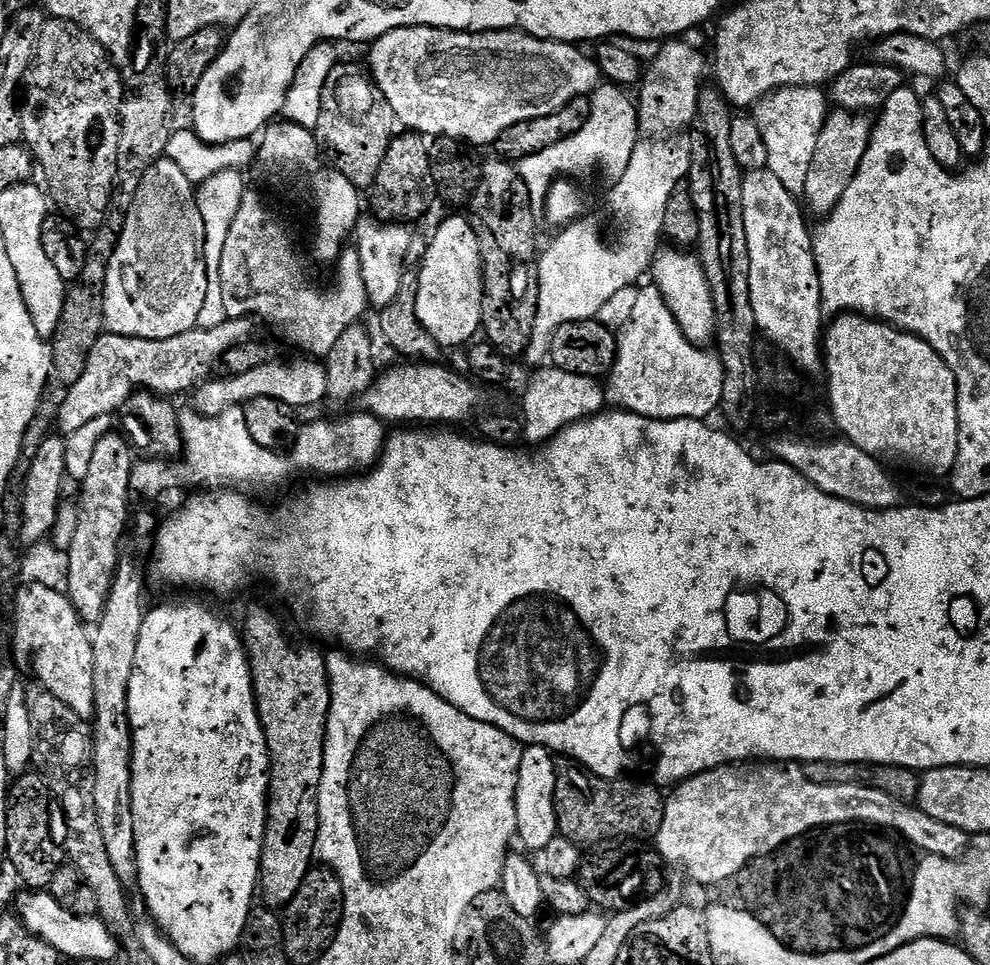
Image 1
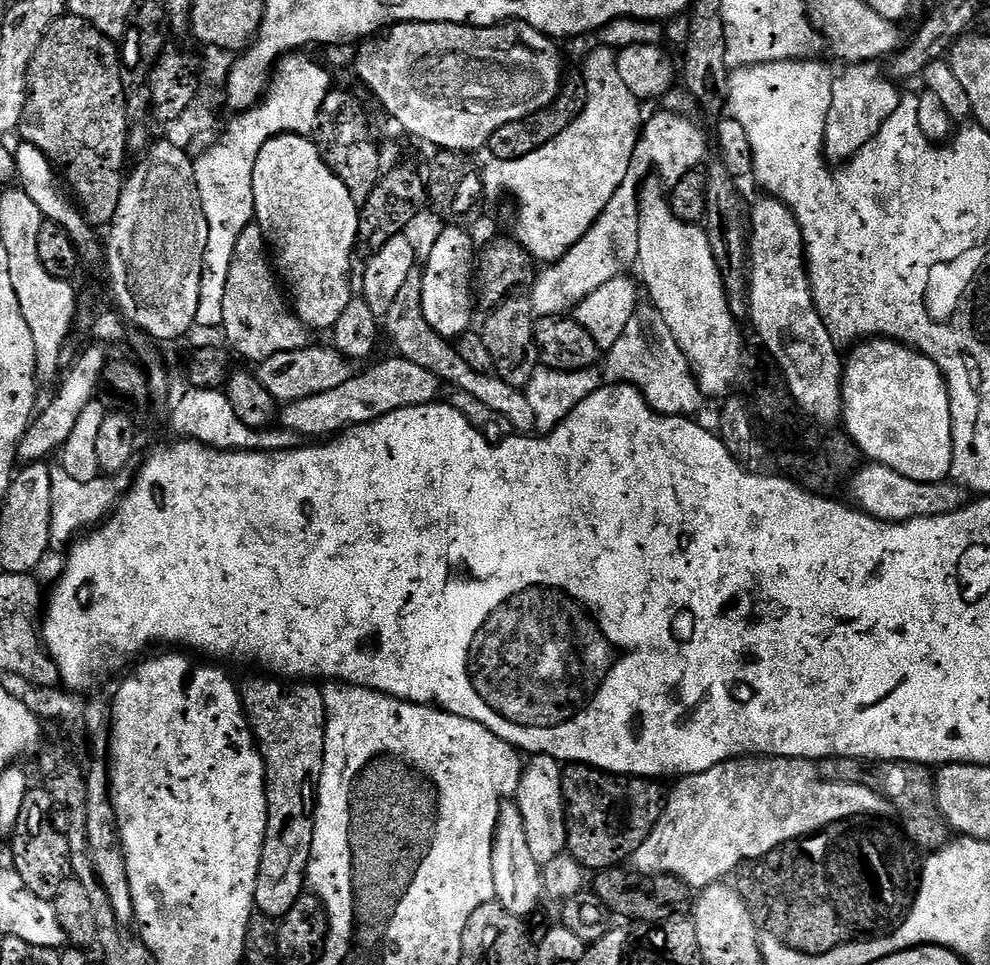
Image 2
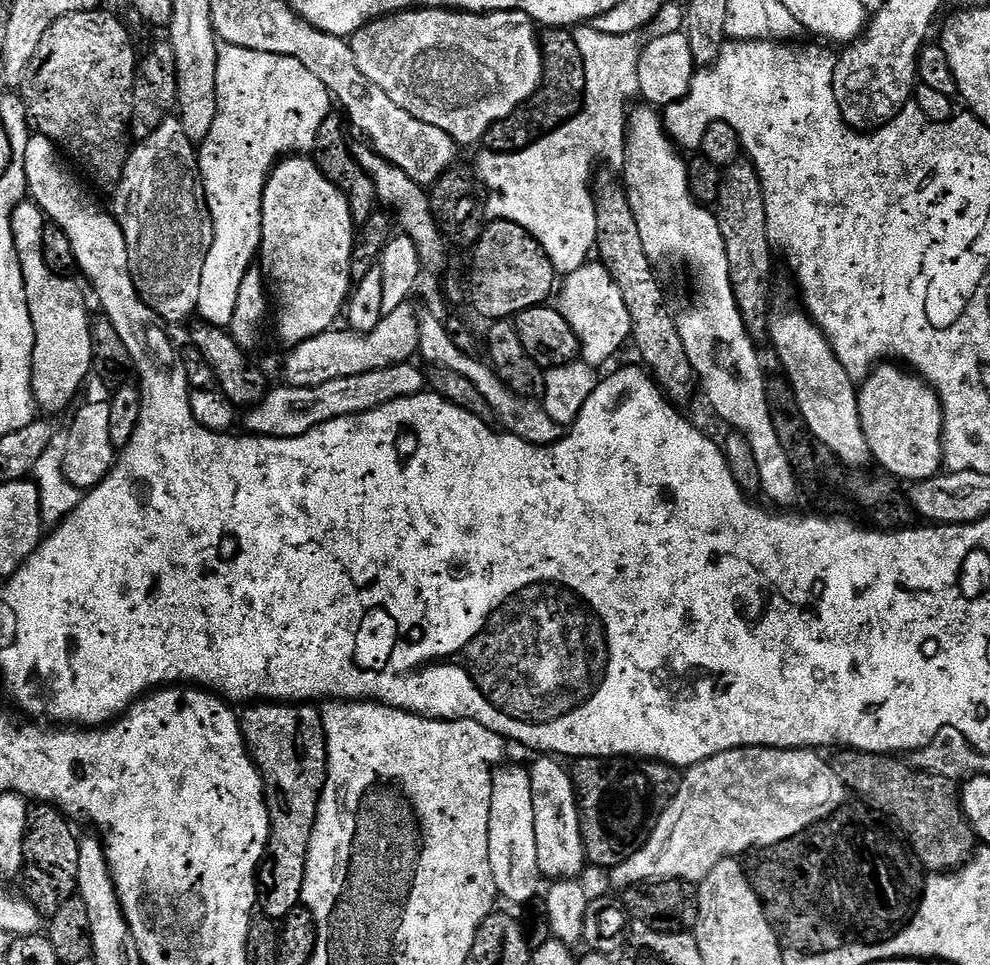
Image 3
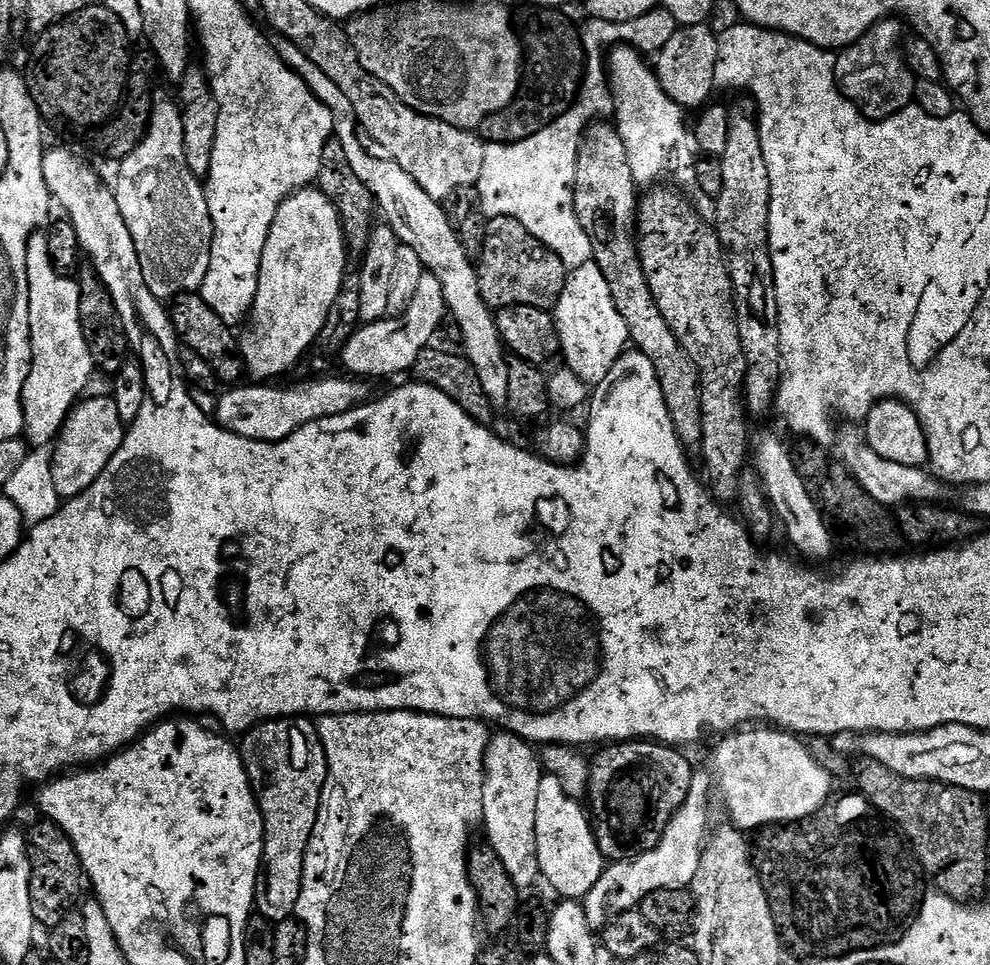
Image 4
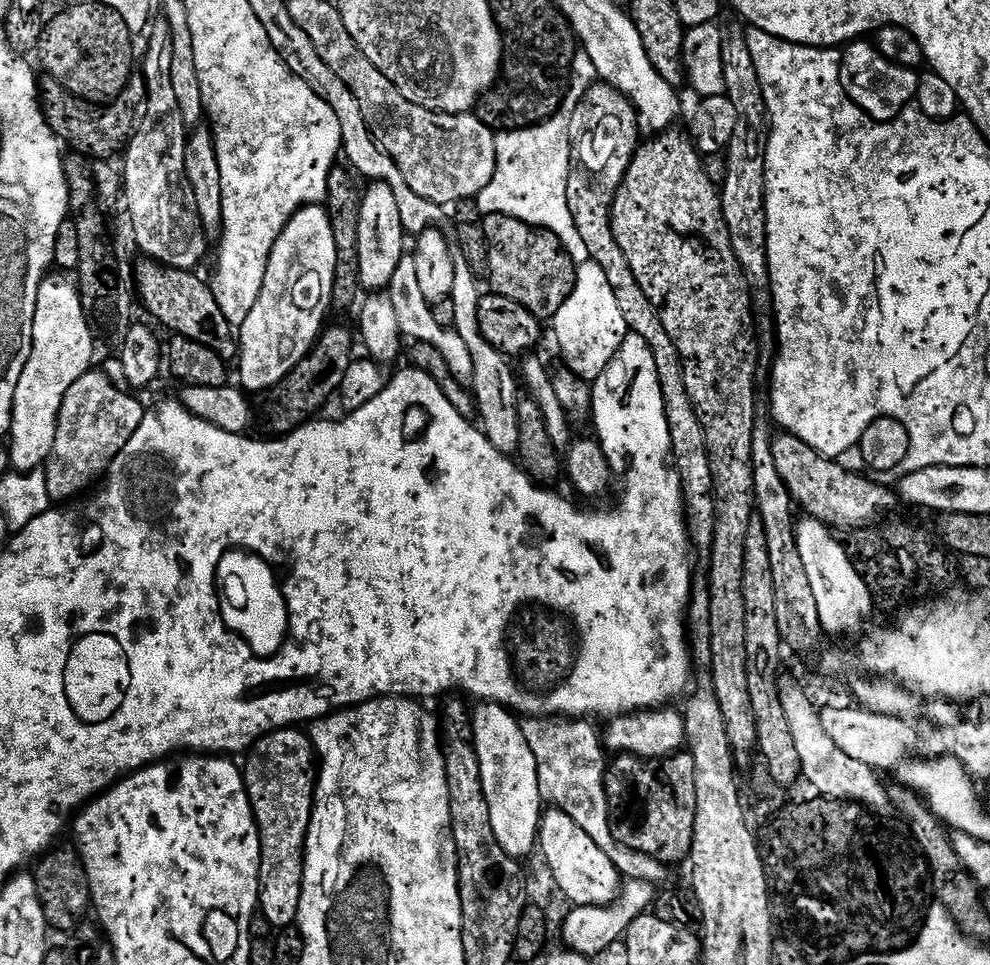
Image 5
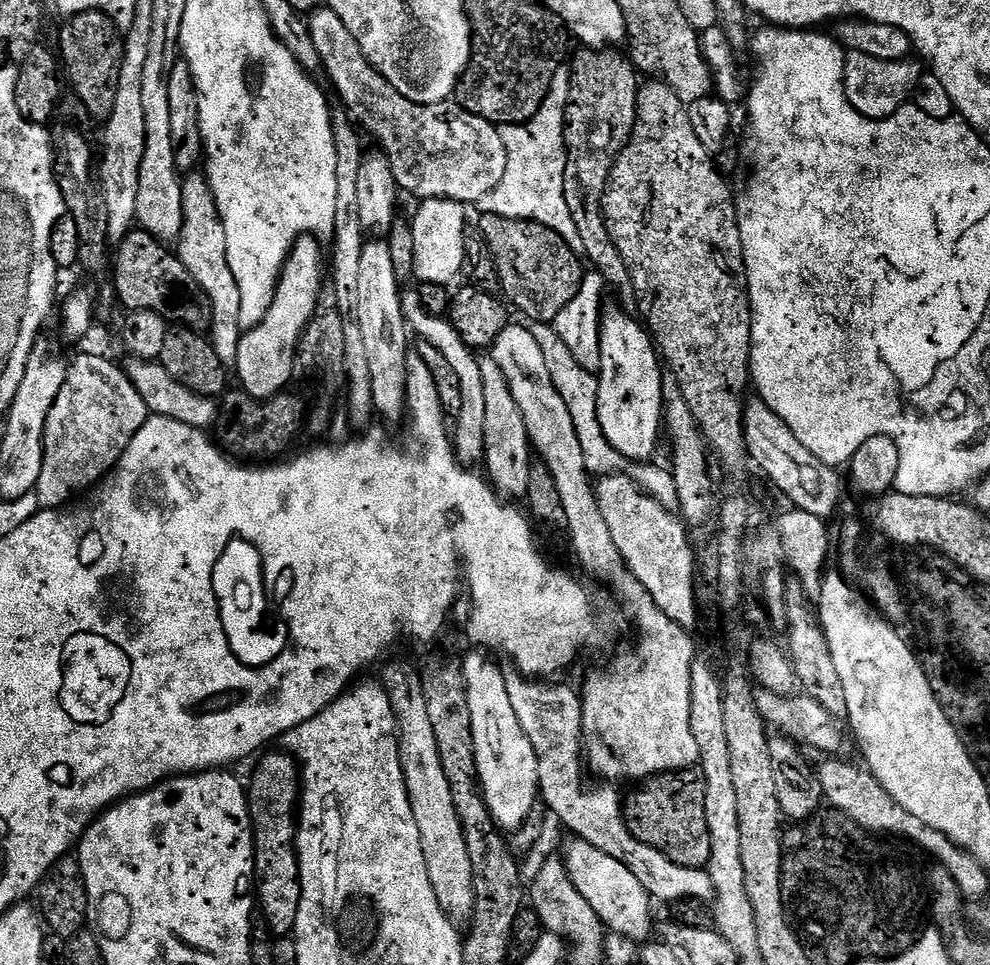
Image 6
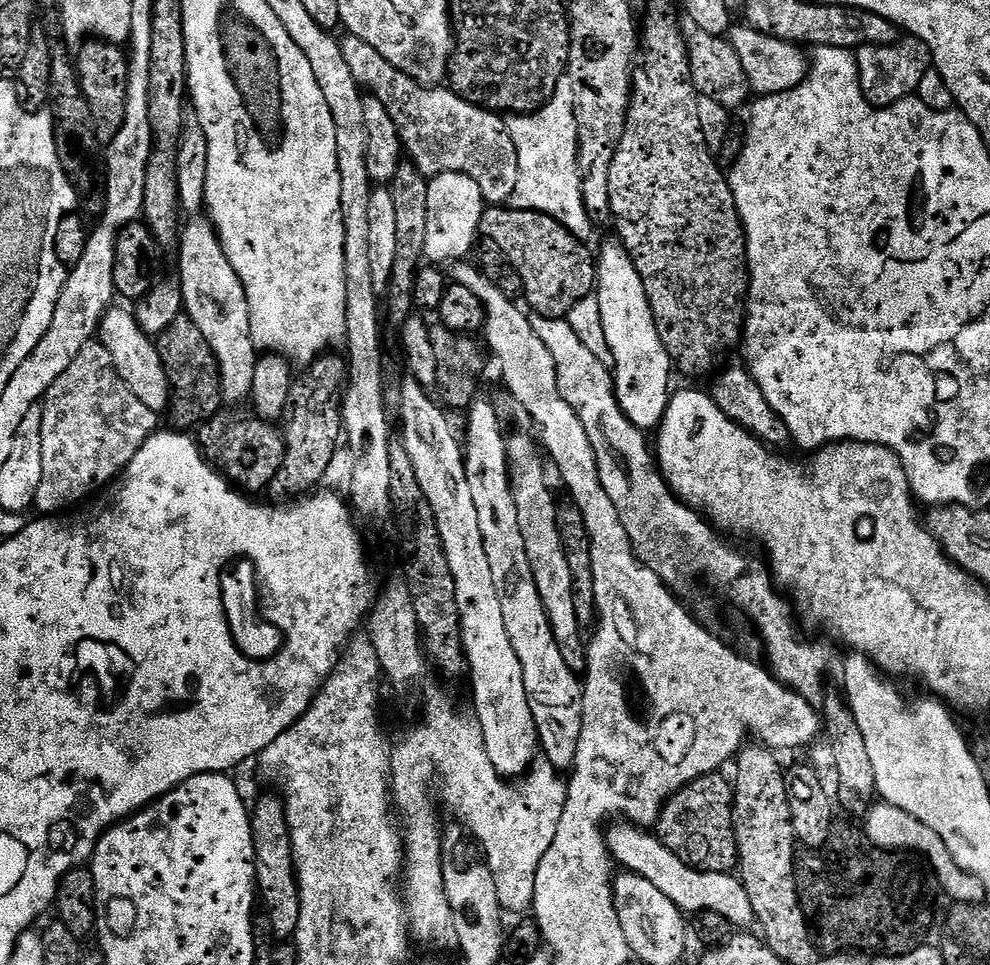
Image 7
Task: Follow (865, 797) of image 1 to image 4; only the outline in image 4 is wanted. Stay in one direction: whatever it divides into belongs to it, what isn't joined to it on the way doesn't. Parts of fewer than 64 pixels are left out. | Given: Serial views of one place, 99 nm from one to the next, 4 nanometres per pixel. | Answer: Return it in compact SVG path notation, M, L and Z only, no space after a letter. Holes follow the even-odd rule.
M752 726L721 740L724 741L717 746L712 764L725 786L732 788L731 823L735 827L759 830L792 824L814 815L823 804L829 803L833 775L810 748L804 748L805 741L799 735L772 726ZM700 774L693 775L690 794L684 805L672 815L672 821L660 836L654 850L639 856L621 858L605 867L602 878L594 882L594 890L583 898L586 922L594 930L603 930L612 917L639 909L646 894L663 888L688 888L698 874L700 859L710 835L708 828L708 780Z

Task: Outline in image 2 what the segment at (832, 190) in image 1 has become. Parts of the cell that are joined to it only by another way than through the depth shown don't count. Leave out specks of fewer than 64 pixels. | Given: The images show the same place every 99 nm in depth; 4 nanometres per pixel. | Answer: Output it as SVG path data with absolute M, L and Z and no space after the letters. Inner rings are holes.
M876 62L854 64L845 67L844 73L837 75L832 82L832 101L830 114L826 118L826 134L824 146L829 161L847 162L866 146L882 130L882 126L898 110L901 89L896 88L887 75L880 73L881 65ZM896 87L896 88L895 88Z

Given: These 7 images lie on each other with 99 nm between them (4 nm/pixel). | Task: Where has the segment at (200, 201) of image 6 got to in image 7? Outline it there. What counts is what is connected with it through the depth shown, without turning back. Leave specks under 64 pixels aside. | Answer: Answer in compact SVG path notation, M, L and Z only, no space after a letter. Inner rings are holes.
M192 218L188 225L183 225L182 231L178 236L178 249L180 248L180 273L178 279L180 281L180 289L184 295L184 312L194 322L194 326L198 326L198 330L202 330L202 338L206 338L206 342L210 342L210 350L214 350L214 358L220 367L220 385L222 386L222 394L225 401L229 405L236 406L239 400L247 401L252 395L252 382L254 380L254 366L258 359L258 349L252 340L250 334L250 316L248 314L248 299L246 298L246 290L242 286L242 282L238 278L238 274L234 270L234 266L230 266L230 262L226 258L224 248L220 245L220 237L217 236L215 228L212 227L211 219L203 218L204 220L196 220L200 218Z

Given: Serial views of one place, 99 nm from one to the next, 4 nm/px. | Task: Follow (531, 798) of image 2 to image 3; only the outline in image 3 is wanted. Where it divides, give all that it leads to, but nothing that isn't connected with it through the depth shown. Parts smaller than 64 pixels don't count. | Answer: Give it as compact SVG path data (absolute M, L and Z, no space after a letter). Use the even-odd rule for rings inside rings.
M536 758L530 764L528 777L534 794L534 838L538 838L538 866L541 877L555 882L565 878L576 878L580 871L586 868L584 855L584 839L580 829L580 811L576 805L576 788L572 785L572 774L567 767L563 768L556 758Z

